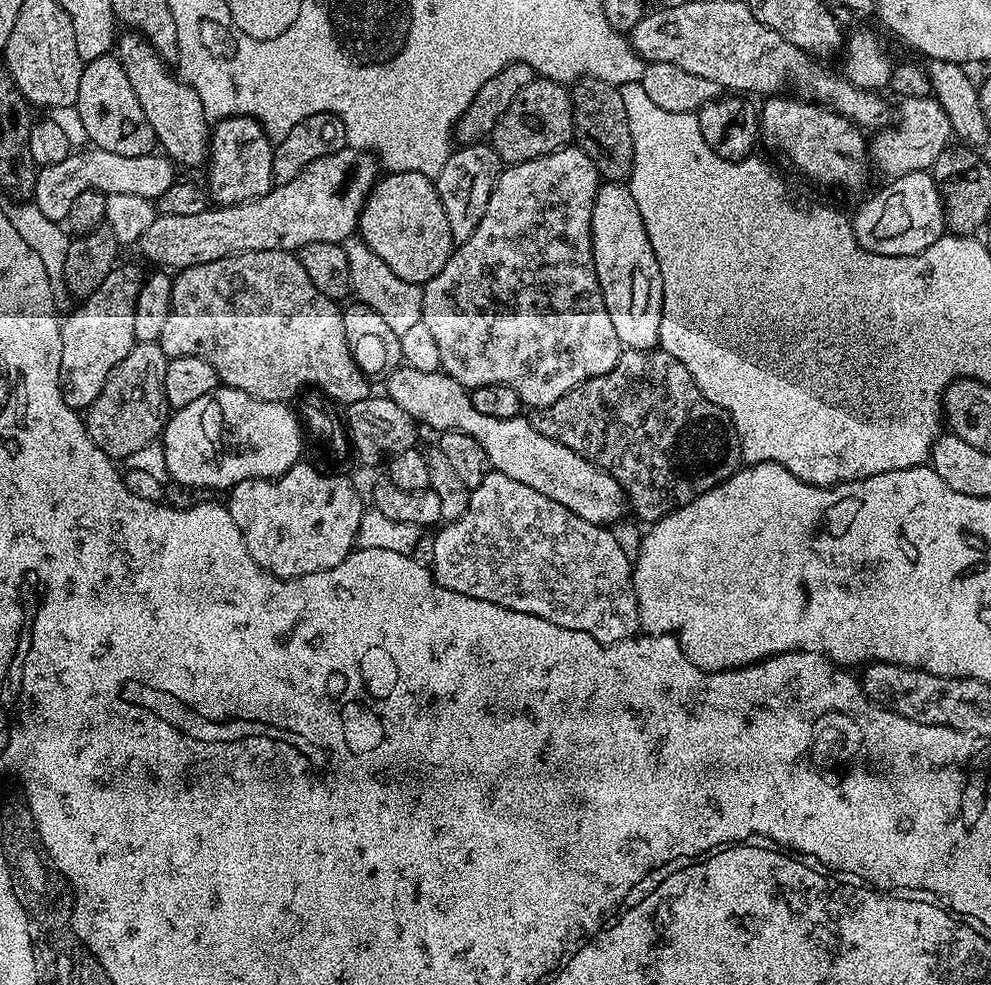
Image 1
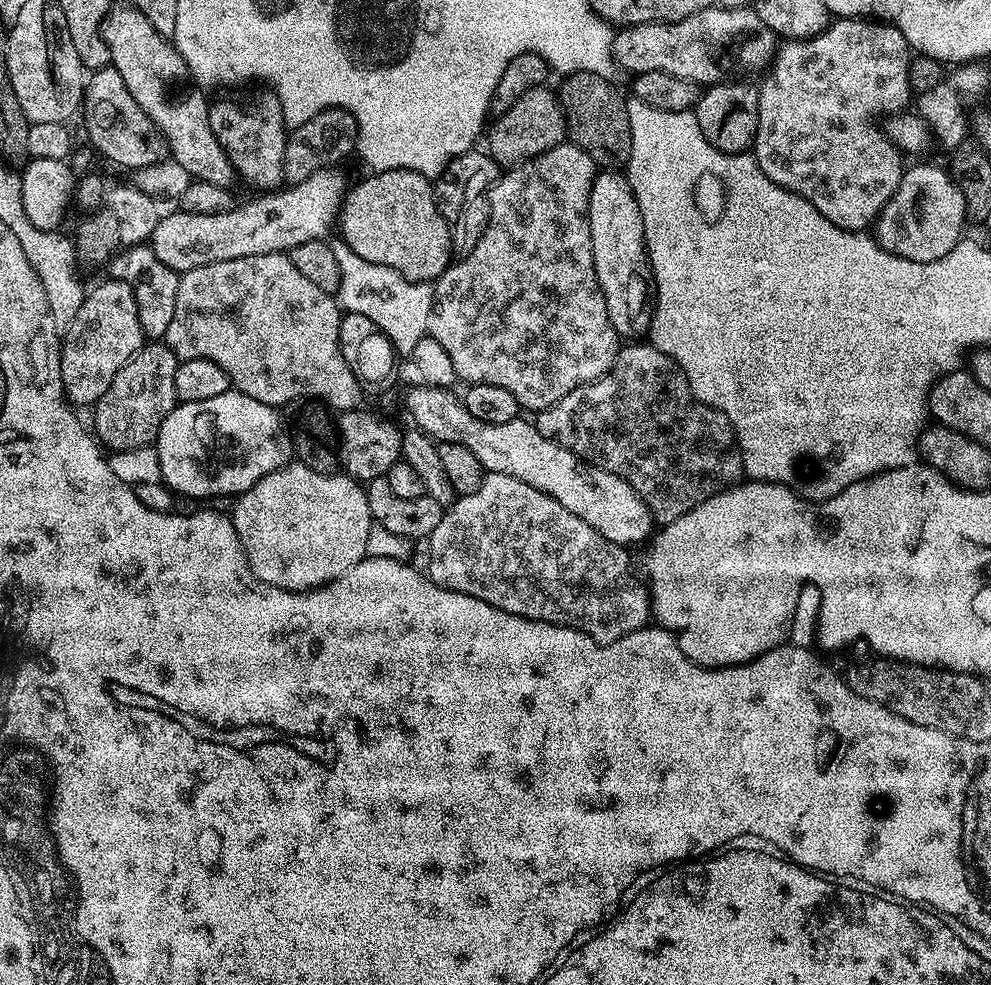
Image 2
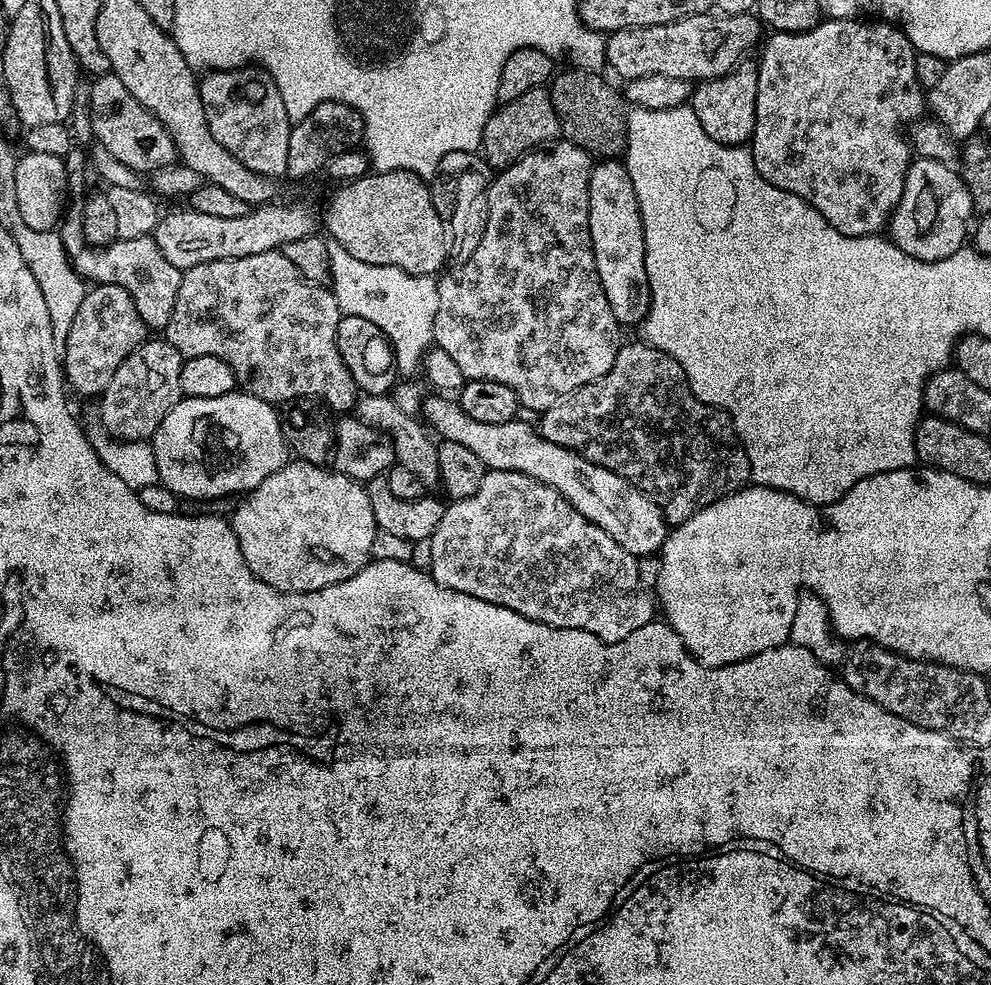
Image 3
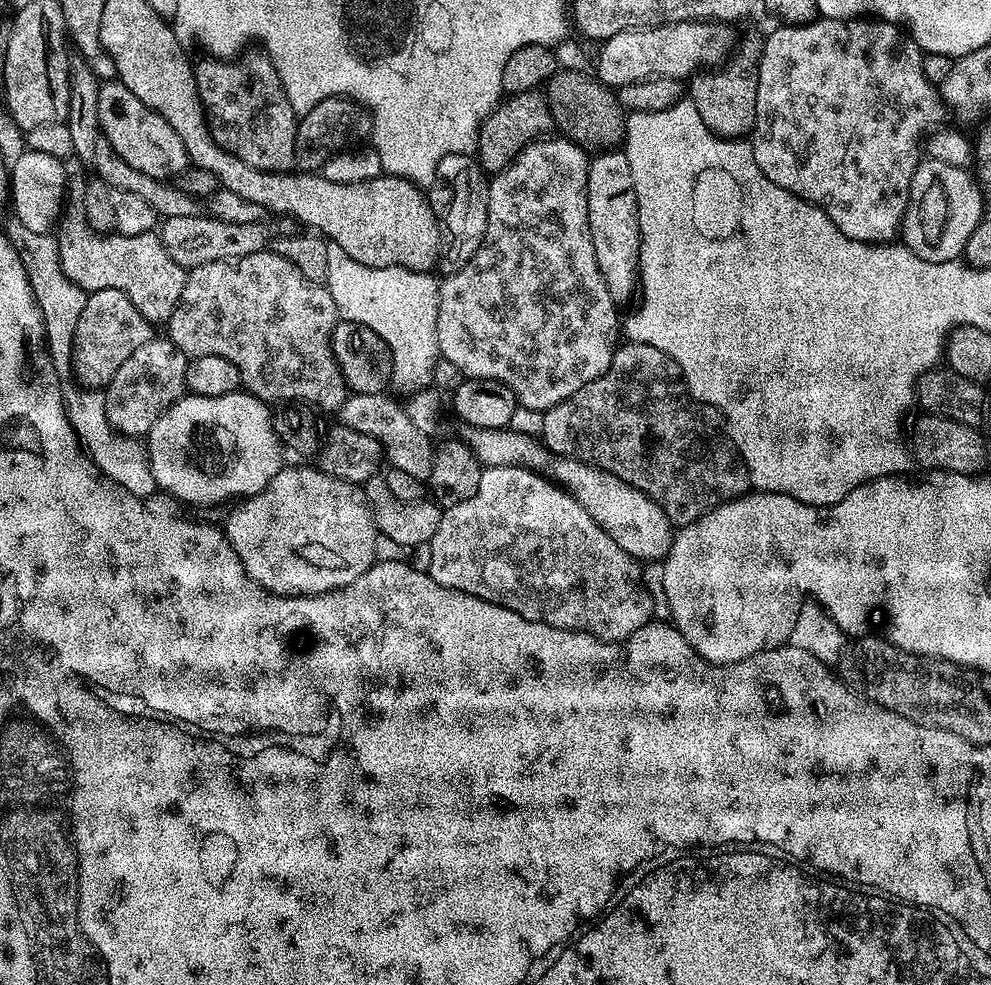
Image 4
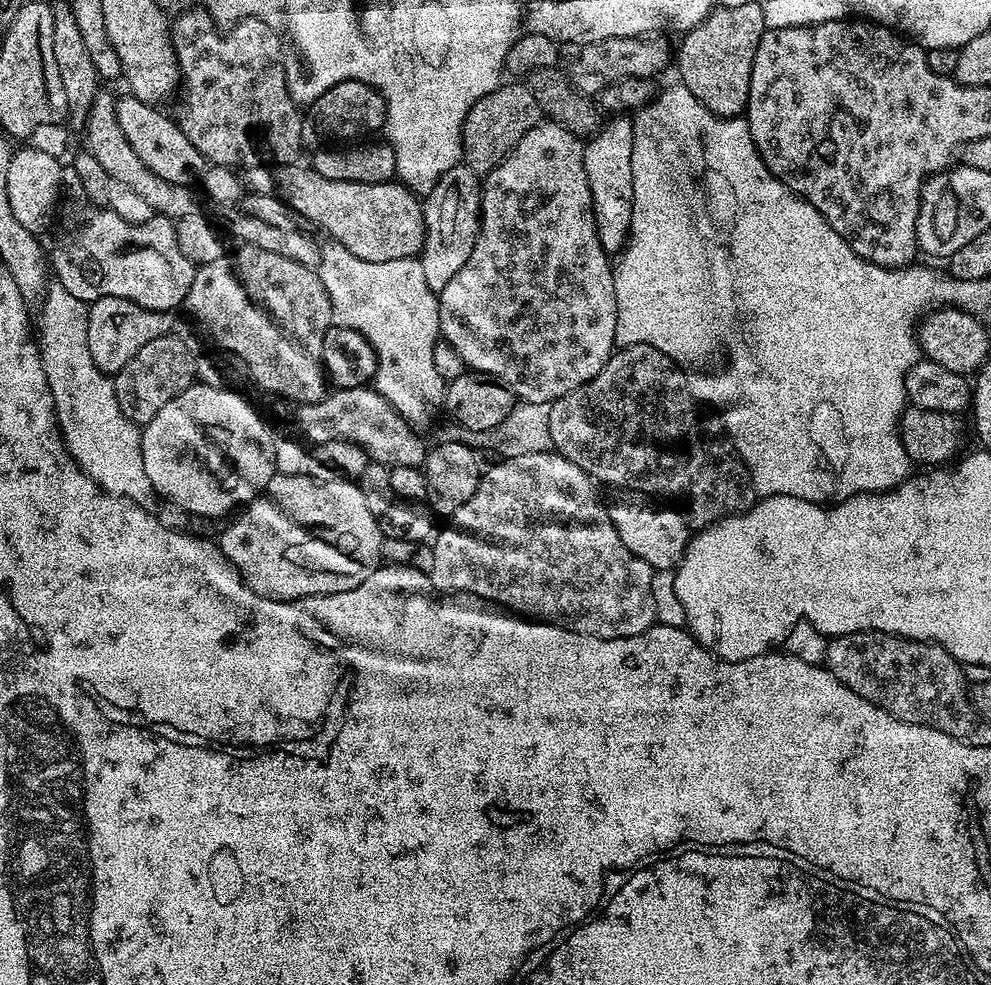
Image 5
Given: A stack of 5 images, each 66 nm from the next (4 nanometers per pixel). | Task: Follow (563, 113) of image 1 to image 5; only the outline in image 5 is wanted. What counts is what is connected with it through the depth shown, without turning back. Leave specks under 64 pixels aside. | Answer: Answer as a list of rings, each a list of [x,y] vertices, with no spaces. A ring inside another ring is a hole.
[[[504,82],[486,98],[474,102],[464,119],[464,129],[460,135],[462,142],[463,167],[481,178],[493,172],[512,151],[512,147],[521,140],[534,126],[542,122],[542,113],[538,98],[524,82]],[[512,83],[512,84],[508,84]]]

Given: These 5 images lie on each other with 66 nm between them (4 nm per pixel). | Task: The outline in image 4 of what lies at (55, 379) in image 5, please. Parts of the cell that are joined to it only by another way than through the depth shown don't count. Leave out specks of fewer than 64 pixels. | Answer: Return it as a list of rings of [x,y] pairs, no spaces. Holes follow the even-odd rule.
[[[13,223],[11,227],[10,239],[20,254],[20,261],[24,263],[32,293],[44,319],[44,339],[52,353],[52,359],[57,362],[71,361],[72,340],[76,337],[76,327],[88,301],[88,292],[81,285],[80,289],[76,280],[66,278],[55,235],[34,234],[34,230],[26,230],[26,226],[17,223]],[[84,386],[67,389],[64,392],[64,415],[68,417],[74,434],[80,439],[80,446],[98,466],[98,470],[118,486],[130,490],[130,494],[143,497],[146,492],[144,483],[149,483],[152,471],[145,445],[137,437],[124,436],[112,426],[106,416],[104,393],[89,390]]]

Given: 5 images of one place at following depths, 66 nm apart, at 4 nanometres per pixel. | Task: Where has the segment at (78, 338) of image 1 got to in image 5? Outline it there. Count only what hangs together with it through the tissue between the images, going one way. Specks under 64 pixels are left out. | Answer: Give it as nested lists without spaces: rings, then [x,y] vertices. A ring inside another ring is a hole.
[[[98,298],[91,301],[88,309],[88,345],[90,358],[94,358],[94,366],[98,370],[115,374],[146,346],[146,342],[154,342],[154,338],[162,338],[173,331],[171,312],[155,312],[146,310],[126,298]]]

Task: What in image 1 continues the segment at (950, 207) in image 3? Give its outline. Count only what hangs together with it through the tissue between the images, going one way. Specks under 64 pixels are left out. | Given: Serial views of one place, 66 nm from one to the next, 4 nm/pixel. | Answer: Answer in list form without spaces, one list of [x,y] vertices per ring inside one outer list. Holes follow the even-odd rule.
[[[931,171],[908,173],[904,177],[889,179],[884,185],[886,186],[881,192],[874,193],[856,213],[851,213],[850,216],[854,238],[867,252],[879,256],[917,256],[946,235],[944,199],[940,197],[940,185],[932,177]]]

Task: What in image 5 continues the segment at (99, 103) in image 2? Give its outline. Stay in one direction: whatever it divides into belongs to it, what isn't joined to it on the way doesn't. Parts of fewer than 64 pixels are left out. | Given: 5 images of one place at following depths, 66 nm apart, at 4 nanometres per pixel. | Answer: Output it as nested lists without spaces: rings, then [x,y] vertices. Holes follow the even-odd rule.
[[[124,94],[124,97],[116,100],[116,114],[119,129],[123,137],[130,142],[134,154],[142,160],[142,165],[149,167],[154,174],[167,182],[195,185],[203,177],[206,167],[204,155],[197,150],[194,142],[180,128],[175,119],[172,120],[161,109],[154,104],[148,104],[144,100],[131,94]]]

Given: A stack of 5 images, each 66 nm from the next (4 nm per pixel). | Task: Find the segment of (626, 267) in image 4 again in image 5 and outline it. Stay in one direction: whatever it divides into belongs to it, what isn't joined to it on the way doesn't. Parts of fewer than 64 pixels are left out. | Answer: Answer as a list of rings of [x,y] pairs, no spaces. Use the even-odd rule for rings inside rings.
[[[620,114],[610,120],[612,121],[609,124],[607,121],[595,136],[584,144],[584,165],[592,195],[598,242],[602,244],[605,252],[616,254],[628,241],[630,218],[634,210],[634,138],[633,121],[627,115]]]

